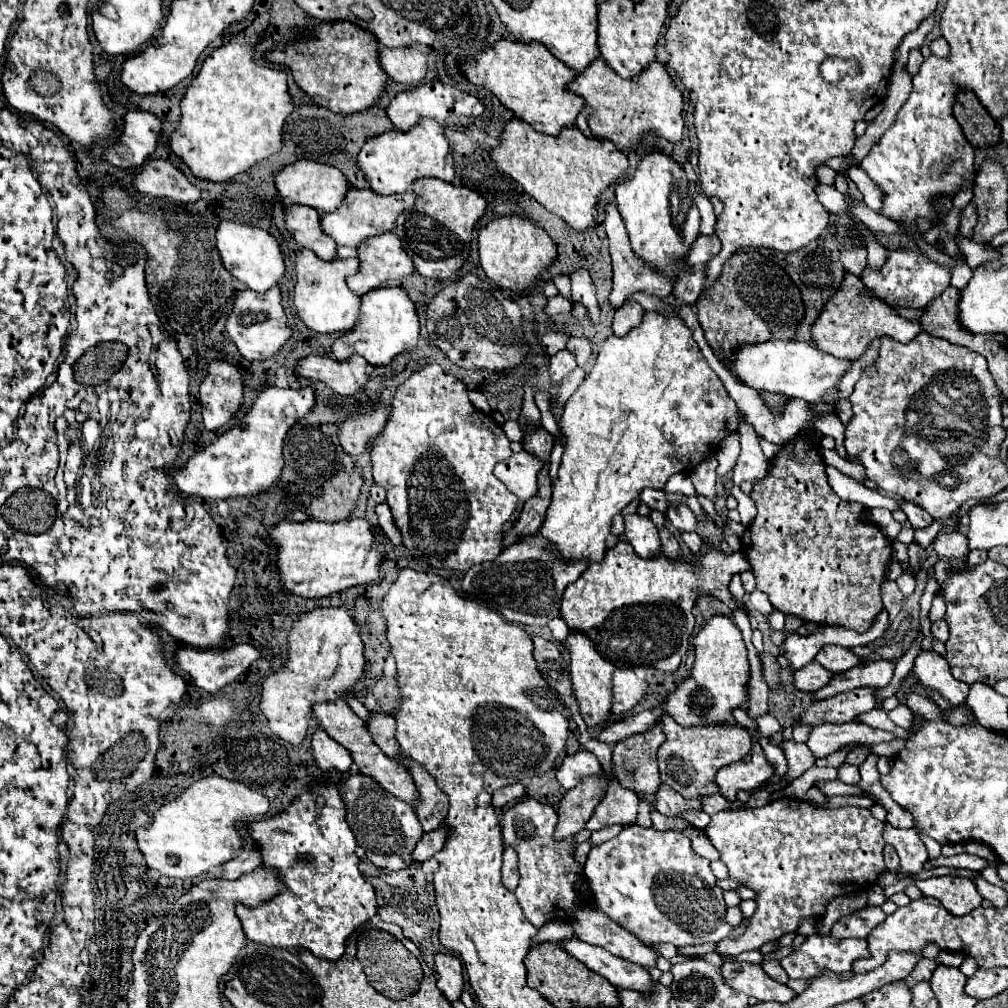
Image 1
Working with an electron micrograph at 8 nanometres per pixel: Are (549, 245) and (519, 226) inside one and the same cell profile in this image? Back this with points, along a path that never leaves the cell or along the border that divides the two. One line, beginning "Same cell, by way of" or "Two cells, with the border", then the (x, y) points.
Same cell, by way of (538, 249)

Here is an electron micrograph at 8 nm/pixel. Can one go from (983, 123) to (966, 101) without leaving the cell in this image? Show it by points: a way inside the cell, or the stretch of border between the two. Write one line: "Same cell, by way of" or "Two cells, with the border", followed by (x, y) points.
Same cell, by way of (978, 111)

